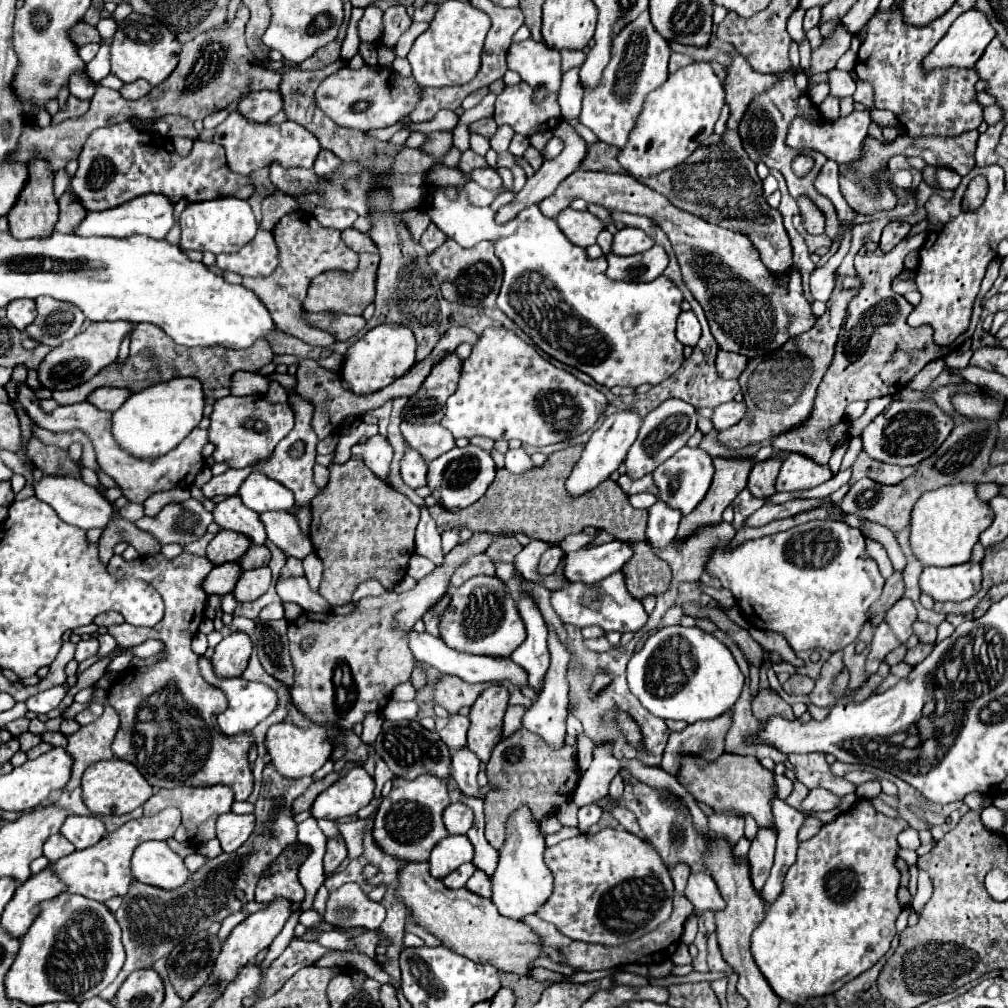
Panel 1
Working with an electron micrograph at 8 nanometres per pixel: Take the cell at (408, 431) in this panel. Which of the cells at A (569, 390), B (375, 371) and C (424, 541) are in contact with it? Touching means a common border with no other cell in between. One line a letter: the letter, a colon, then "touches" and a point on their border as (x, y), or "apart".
A: touches (448, 431)
B: apart
C: apart

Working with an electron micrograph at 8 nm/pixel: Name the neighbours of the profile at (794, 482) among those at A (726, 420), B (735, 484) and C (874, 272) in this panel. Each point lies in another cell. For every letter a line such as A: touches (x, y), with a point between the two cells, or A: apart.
A: apart
B: apart
C: touches (809, 457)

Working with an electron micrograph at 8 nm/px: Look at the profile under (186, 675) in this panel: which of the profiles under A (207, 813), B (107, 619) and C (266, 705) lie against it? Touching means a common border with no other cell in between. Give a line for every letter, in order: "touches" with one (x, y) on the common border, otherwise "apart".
A: touches (201, 786)
B: touches (115, 624)
C: touches (212, 685)

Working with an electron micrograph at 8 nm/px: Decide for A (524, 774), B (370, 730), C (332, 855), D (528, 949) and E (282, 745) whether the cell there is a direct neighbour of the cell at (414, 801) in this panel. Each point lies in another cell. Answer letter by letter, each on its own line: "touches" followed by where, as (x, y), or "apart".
A: apart
B: apart
C: apart
D: touches (412, 860)
E: apart

